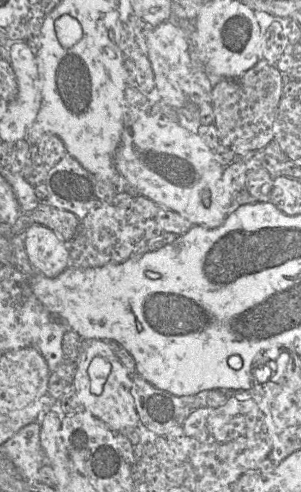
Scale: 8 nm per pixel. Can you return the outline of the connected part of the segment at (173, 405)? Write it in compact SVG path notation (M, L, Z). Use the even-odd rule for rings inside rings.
M133 374L133 397L140 423L157 436L165 437L173 428L183 426L194 410L207 406L208 395L209 391L201 391L194 396L175 396Z

